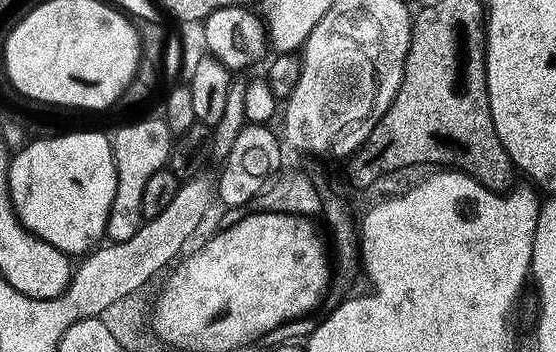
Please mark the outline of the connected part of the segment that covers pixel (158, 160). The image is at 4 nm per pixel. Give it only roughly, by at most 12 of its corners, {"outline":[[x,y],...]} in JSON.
{"outline":[[158,116],[110,134],[117,191],[105,234],[132,239],[141,198],[168,164],[173,134]]}

